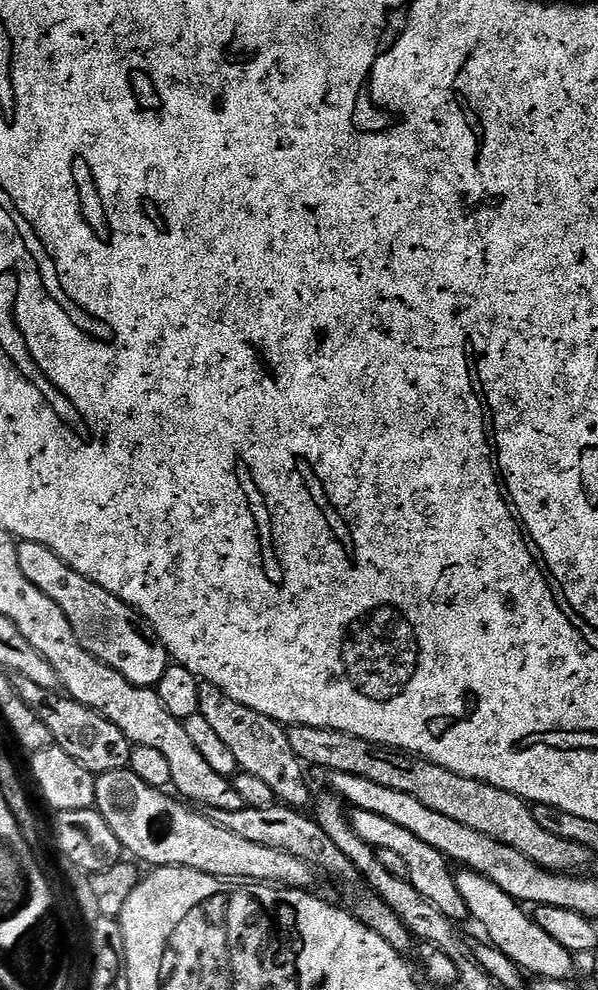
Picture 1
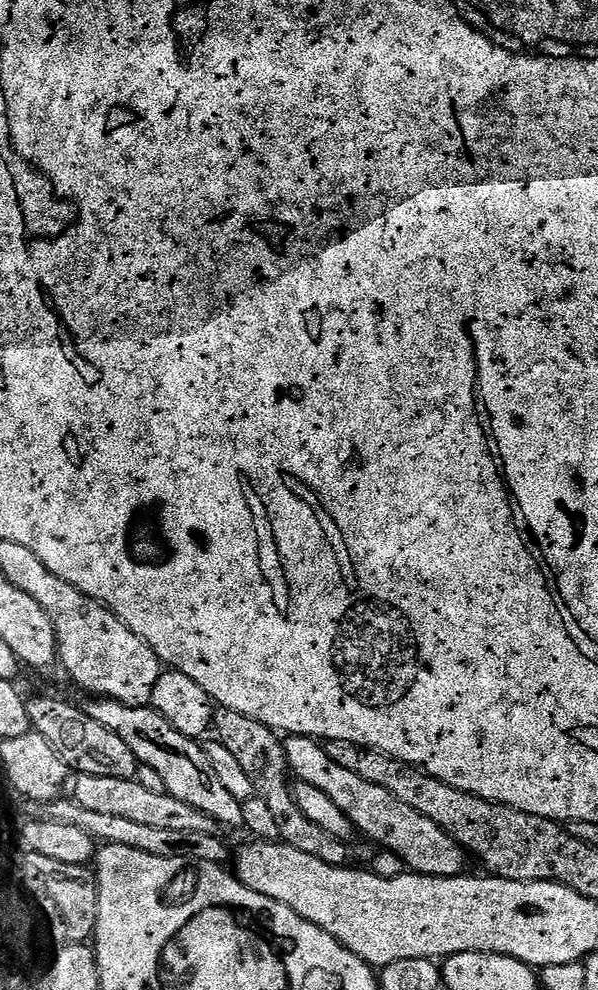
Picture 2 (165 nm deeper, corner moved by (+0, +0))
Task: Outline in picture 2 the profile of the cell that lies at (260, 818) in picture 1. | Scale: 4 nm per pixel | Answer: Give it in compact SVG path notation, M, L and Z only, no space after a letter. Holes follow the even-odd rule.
M81 772L71 781L70 796L82 806L86 806L86 810L114 814L118 818L127 818L129 822L138 822L138 826L154 826L157 830L187 830L211 836L220 836L222 832L222 825L210 814L196 810L194 806L190 806L190 802L182 802L169 792L146 790L146 786L142 786L137 780L102 778L98 774Z

